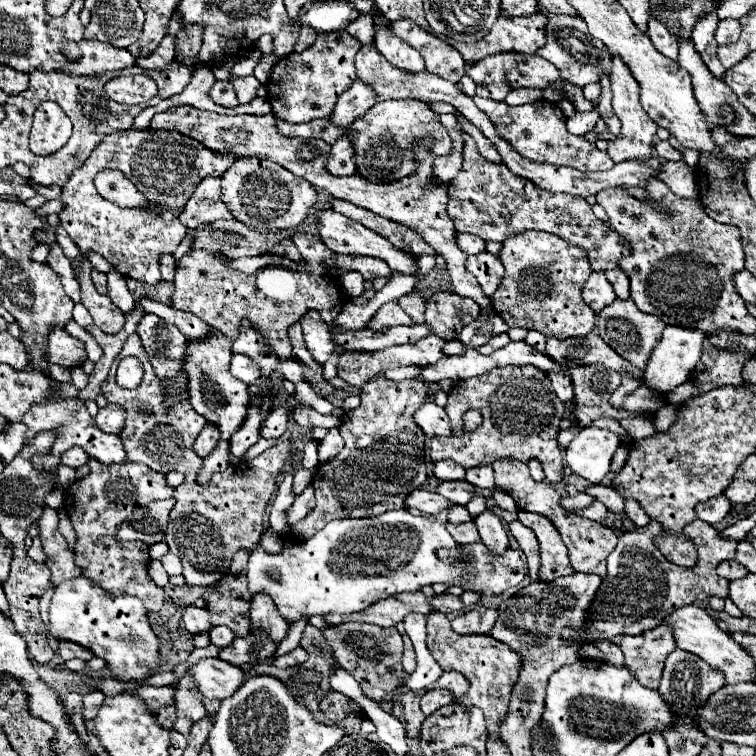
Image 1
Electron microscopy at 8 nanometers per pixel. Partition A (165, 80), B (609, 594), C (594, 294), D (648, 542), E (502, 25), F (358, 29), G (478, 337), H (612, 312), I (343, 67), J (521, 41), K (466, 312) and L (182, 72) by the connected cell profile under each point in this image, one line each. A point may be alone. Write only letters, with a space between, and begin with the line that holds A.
A L
B D
C
E J
F
G
H
I
K

